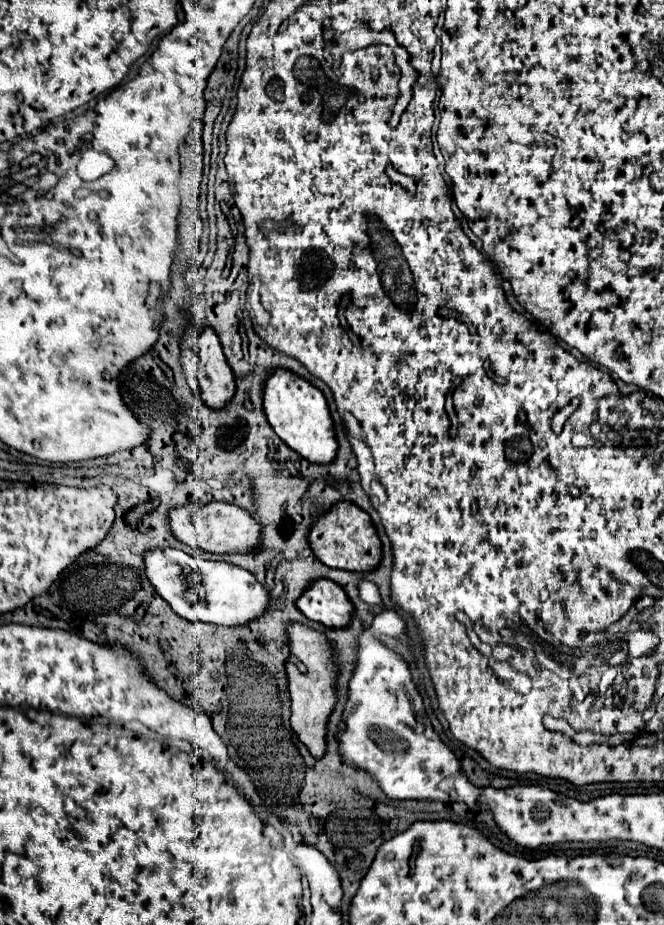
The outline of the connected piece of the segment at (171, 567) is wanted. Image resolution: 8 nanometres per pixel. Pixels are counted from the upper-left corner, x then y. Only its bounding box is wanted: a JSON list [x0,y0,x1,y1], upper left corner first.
[143,548,267,626]

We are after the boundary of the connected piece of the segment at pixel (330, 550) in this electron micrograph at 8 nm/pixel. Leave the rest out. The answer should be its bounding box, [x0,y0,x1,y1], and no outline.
[307,500,381,572]

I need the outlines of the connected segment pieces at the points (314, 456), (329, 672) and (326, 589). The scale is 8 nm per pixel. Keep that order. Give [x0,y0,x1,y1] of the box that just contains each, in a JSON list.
[[263,368,337,464],[285,622,337,758],[295,578,353,628]]

